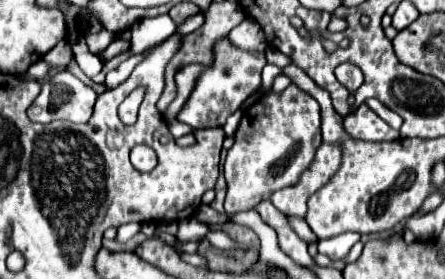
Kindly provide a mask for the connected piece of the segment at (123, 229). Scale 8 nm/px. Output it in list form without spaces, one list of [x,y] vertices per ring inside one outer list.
[[[138,223],[120,225],[120,227],[118,227],[118,237],[116,237],[116,239],[118,239],[120,243],[126,243],[126,241],[128,241],[130,237],[134,237],[138,231],[140,231],[140,225],[138,225]]]

